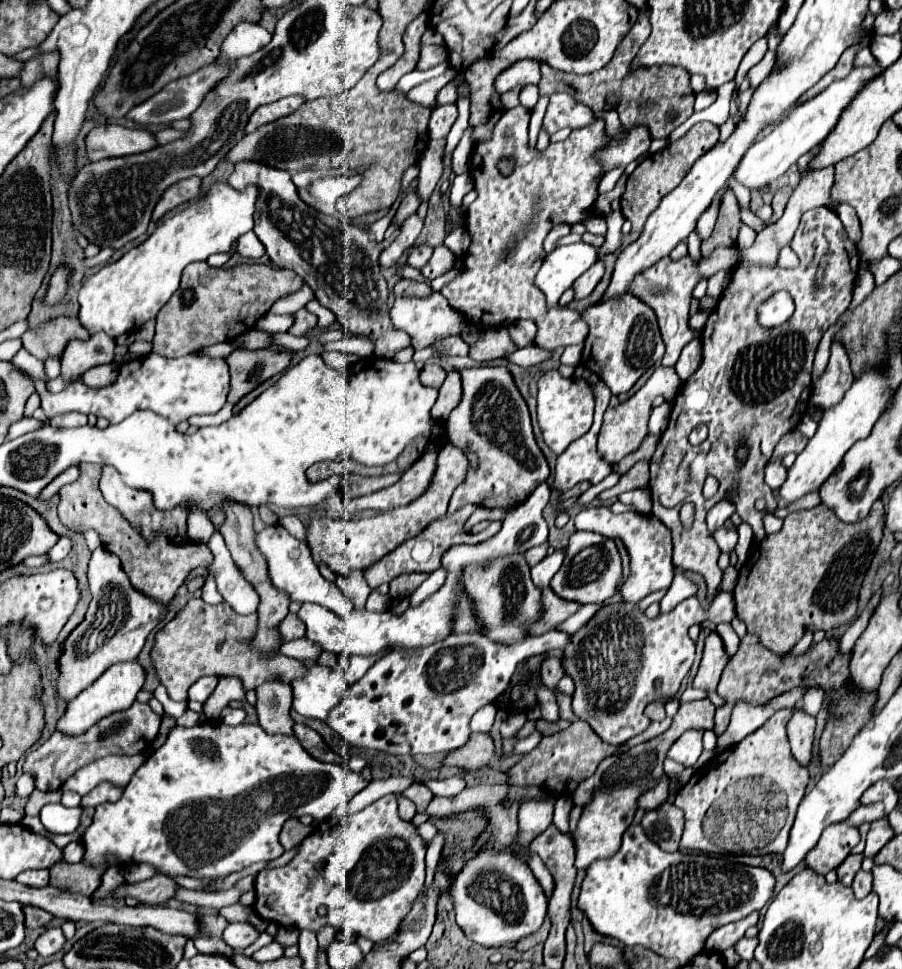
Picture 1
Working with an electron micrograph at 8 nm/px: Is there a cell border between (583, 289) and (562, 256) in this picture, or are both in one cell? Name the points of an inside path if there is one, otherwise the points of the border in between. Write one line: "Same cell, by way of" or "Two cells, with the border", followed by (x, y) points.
Two cells, with the border (572, 288), (573, 283), (575, 283), (575, 281), (579, 277), (582, 277), (592, 266), (594, 266), (596, 262), (598, 262)

